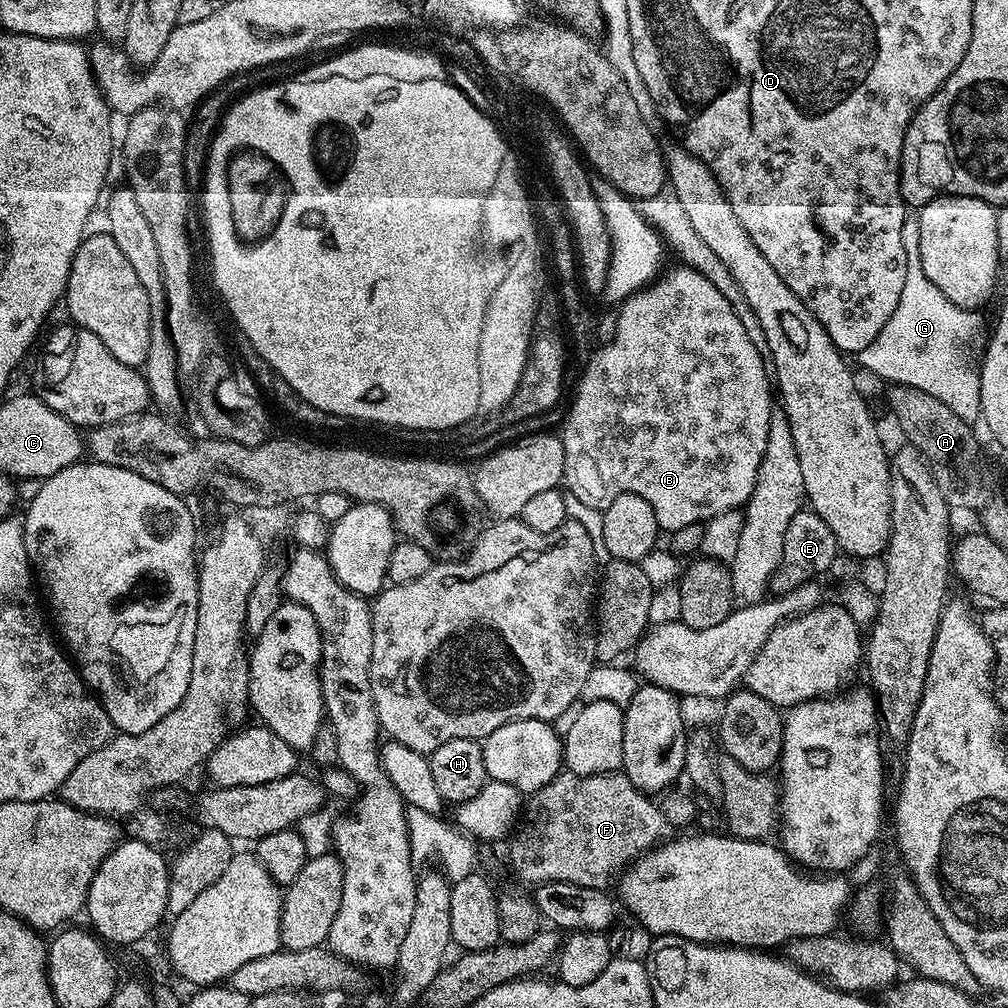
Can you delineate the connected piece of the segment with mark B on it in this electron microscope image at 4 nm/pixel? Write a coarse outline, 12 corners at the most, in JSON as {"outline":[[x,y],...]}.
{"outline":[[675,266],[619,305],[563,487],[661,529],[743,509],[774,388]]}

